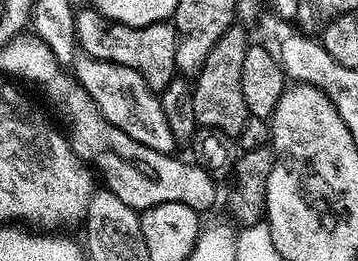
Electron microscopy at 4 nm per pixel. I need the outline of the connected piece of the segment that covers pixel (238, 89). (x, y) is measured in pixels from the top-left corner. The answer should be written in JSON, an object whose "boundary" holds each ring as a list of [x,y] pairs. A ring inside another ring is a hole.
{"boundary":[[[234,24],[227,32],[223,32],[223,36],[219,36],[215,48],[211,48],[207,64],[203,64],[192,83],[198,127],[226,136],[238,136],[243,132],[250,118],[247,103],[243,101],[243,59],[247,57],[250,45],[251,38],[245,35],[244,28]]]}

